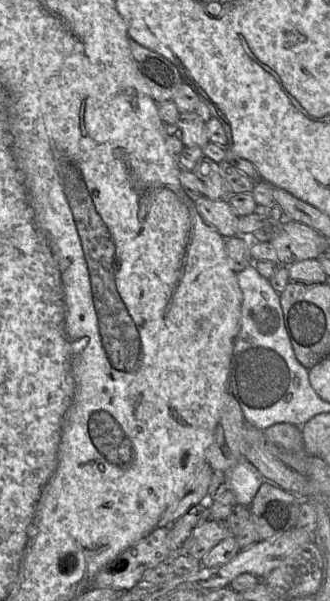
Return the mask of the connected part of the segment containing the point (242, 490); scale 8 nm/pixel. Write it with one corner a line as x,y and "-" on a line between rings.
242,459
229,472
229,487
238,504
249,508
263,482
264,479
257,468
246,459

